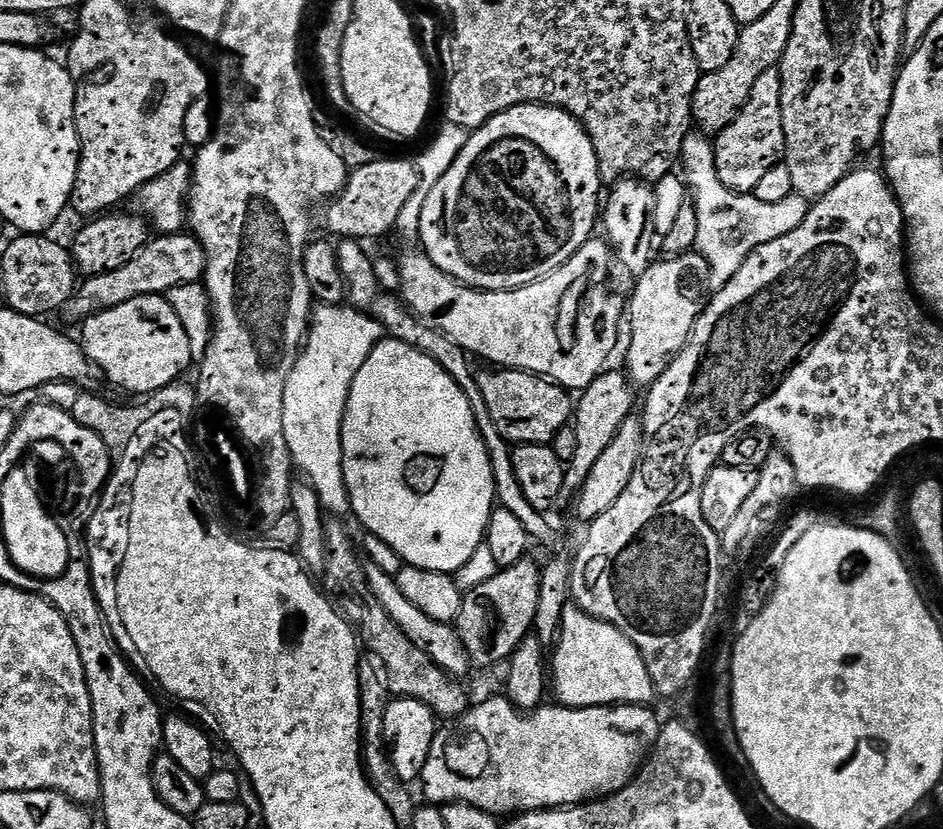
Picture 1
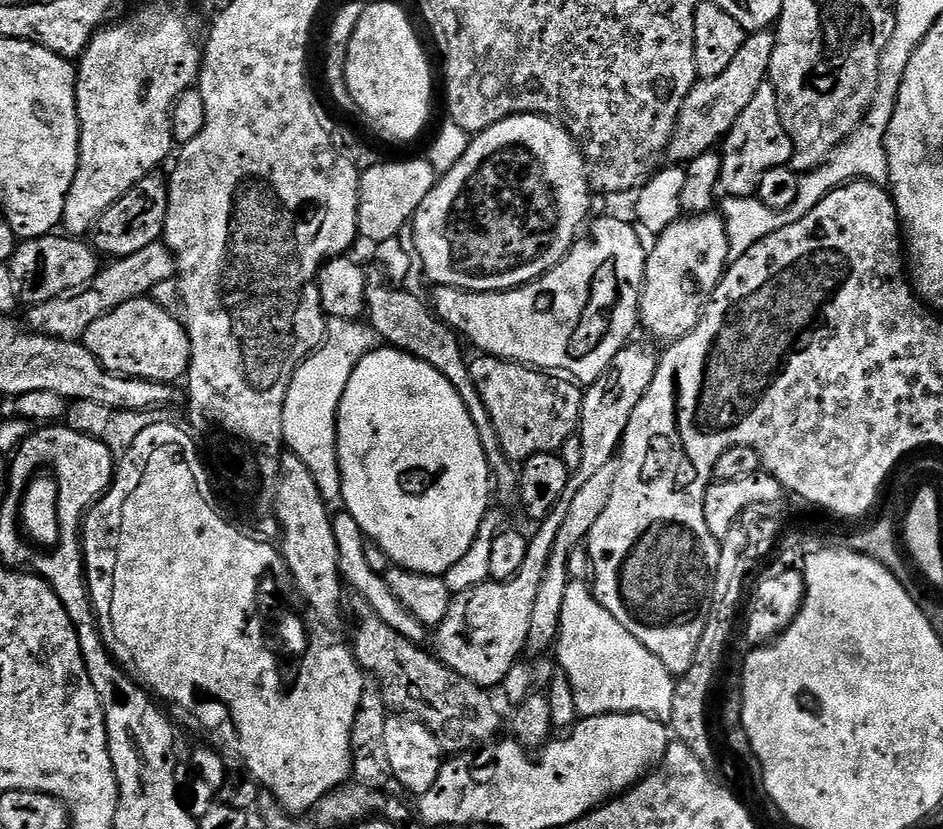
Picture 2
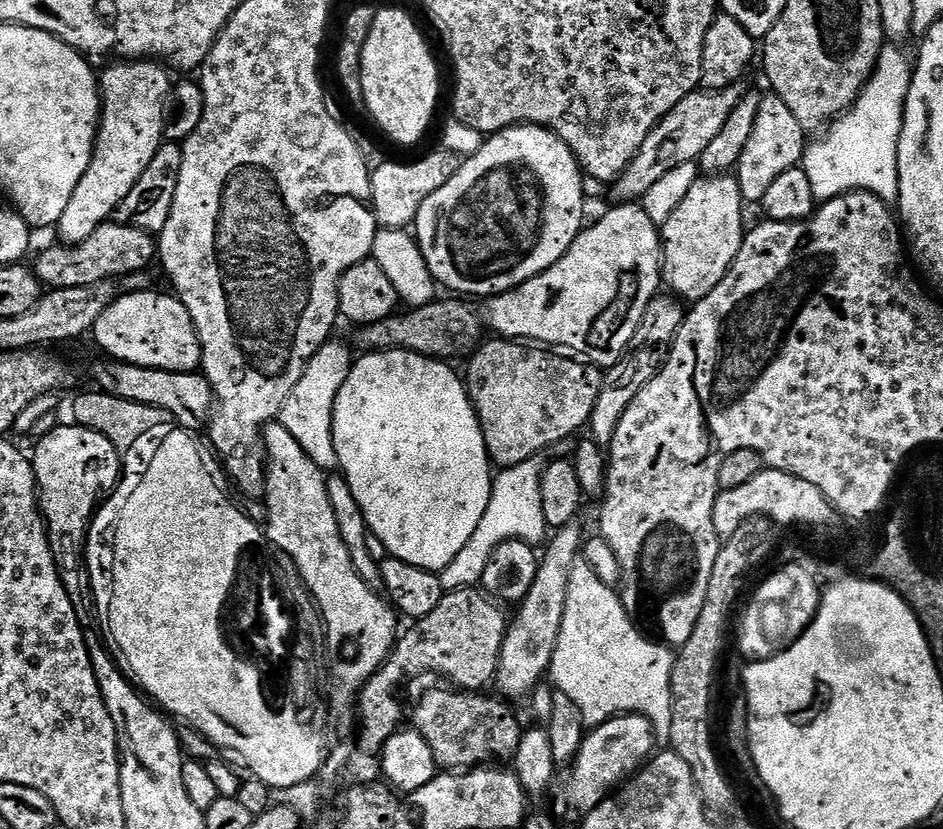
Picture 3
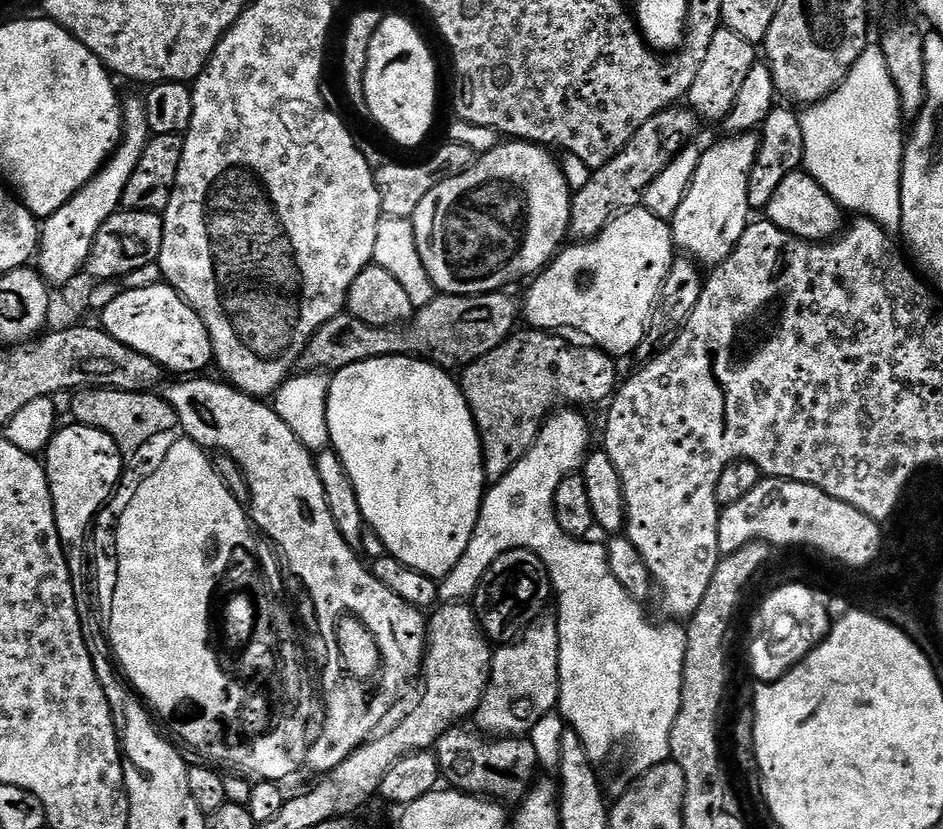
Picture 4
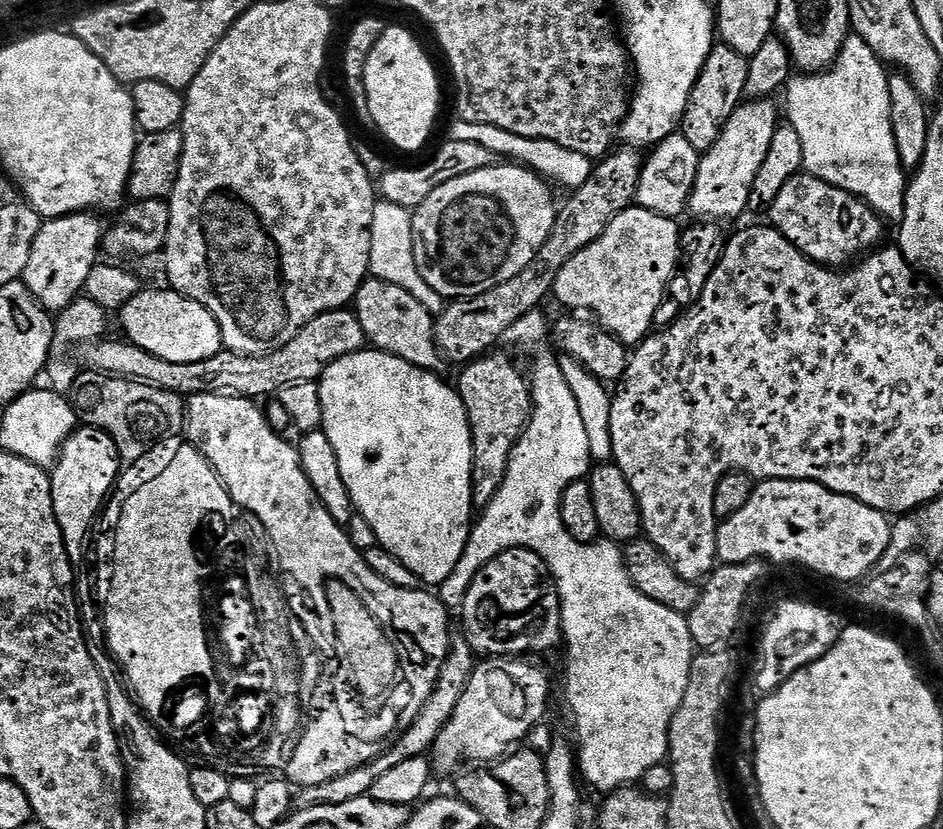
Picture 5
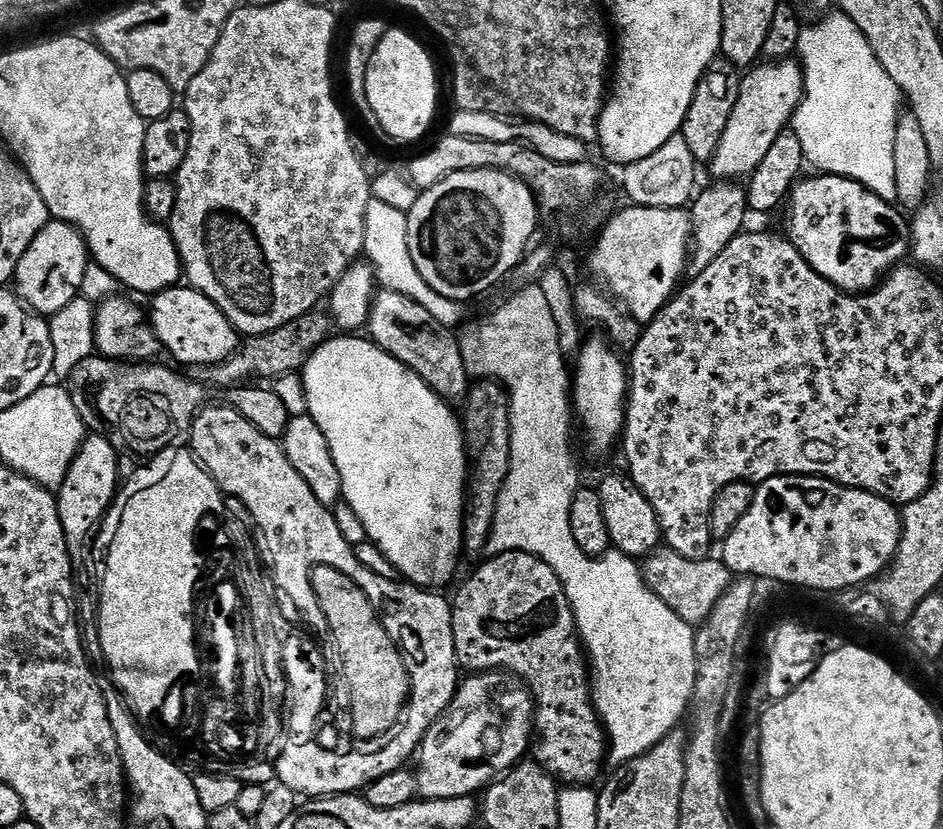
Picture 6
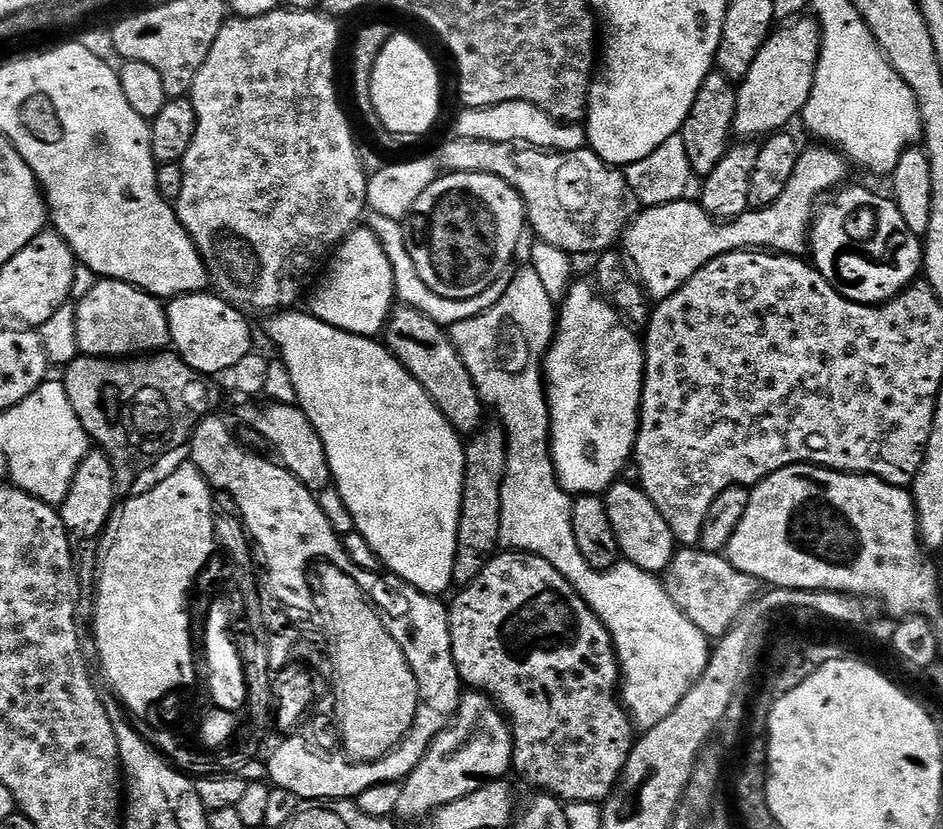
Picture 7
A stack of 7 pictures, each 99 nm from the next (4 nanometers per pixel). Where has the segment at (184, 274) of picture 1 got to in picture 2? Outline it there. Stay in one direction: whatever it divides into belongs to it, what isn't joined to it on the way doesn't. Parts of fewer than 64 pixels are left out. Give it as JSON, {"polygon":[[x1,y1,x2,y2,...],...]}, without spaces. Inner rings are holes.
{"polygon":[[157,242,138,254,130,254,113,259,112,264,106,263,99,269,97,275,74,290,66,290,66,294,58,294,58,298,50,298,50,302,42,302,29,307,27,327,43,336,58,338,59,340,79,341,106,314,110,314,118,306,131,300,147,297,158,286,158,282,166,282,177,275,176,255,168,245]]}

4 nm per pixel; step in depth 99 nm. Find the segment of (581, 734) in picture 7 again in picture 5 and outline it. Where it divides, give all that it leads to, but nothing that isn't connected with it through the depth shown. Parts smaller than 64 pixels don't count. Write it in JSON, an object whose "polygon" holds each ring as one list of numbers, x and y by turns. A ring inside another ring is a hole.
{"polygon":[[525,548,498,554,474,578,462,605,463,639,480,658,524,658,528,652,552,652,561,647,564,627,560,595,544,560]]}

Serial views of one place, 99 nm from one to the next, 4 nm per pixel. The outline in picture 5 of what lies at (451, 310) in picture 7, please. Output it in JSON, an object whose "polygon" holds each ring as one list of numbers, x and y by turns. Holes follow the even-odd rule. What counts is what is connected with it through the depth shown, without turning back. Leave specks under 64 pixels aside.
{"polygon":[[385,199,377,201,371,223,371,266,369,271,377,280,402,286,410,294,414,294,414,298,418,298,418,302,422,302,422,306,426,306,426,310,436,314,445,307,446,300,424,281,421,272,417,269,413,252,412,218,413,213,407,208,400,207]]}

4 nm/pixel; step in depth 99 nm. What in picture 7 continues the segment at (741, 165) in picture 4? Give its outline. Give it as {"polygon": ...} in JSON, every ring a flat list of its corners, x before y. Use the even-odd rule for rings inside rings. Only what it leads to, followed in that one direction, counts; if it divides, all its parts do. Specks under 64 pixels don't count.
{"polygon":[[797,18,777,27,762,50,758,50,754,66,750,66,743,80,739,81,732,123,735,135,740,138,767,138,787,129,788,123,803,113,810,98,810,90,816,84,819,57,820,25,815,19]]}

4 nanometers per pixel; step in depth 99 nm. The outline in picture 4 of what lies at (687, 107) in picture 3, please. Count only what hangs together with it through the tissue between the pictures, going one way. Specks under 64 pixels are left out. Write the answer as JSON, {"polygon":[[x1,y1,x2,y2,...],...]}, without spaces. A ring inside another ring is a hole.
{"polygon":[[666,108,650,118,650,122,646,122,646,126,642,126,634,134,634,138,630,138,628,145,614,154,610,162,606,162,606,166,595,169,589,175,586,186,575,189,568,223,568,235,573,241,587,242,594,239,621,212,629,212,630,209,643,205,650,182,654,182,654,178,658,178,658,174,666,170,669,162,680,153,682,145,691,141,688,139,698,127,698,121,691,111,681,108]]}

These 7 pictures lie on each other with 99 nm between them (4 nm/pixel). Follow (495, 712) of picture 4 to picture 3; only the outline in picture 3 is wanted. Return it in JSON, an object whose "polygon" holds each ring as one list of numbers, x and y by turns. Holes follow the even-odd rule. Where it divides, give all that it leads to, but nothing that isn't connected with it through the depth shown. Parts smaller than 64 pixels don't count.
{"polygon":[[567,524,553,535,556,537,549,542,548,549,539,557,534,582,526,598,515,609,516,617,511,617,510,627,504,634,504,645,500,651,500,665,494,684,495,687,500,687,499,695,509,701,520,700,523,696,524,699,531,697,537,685,545,679,546,673,551,669,552,655,566,608,572,567,582,552,582,535,580,536,578,524]]}

